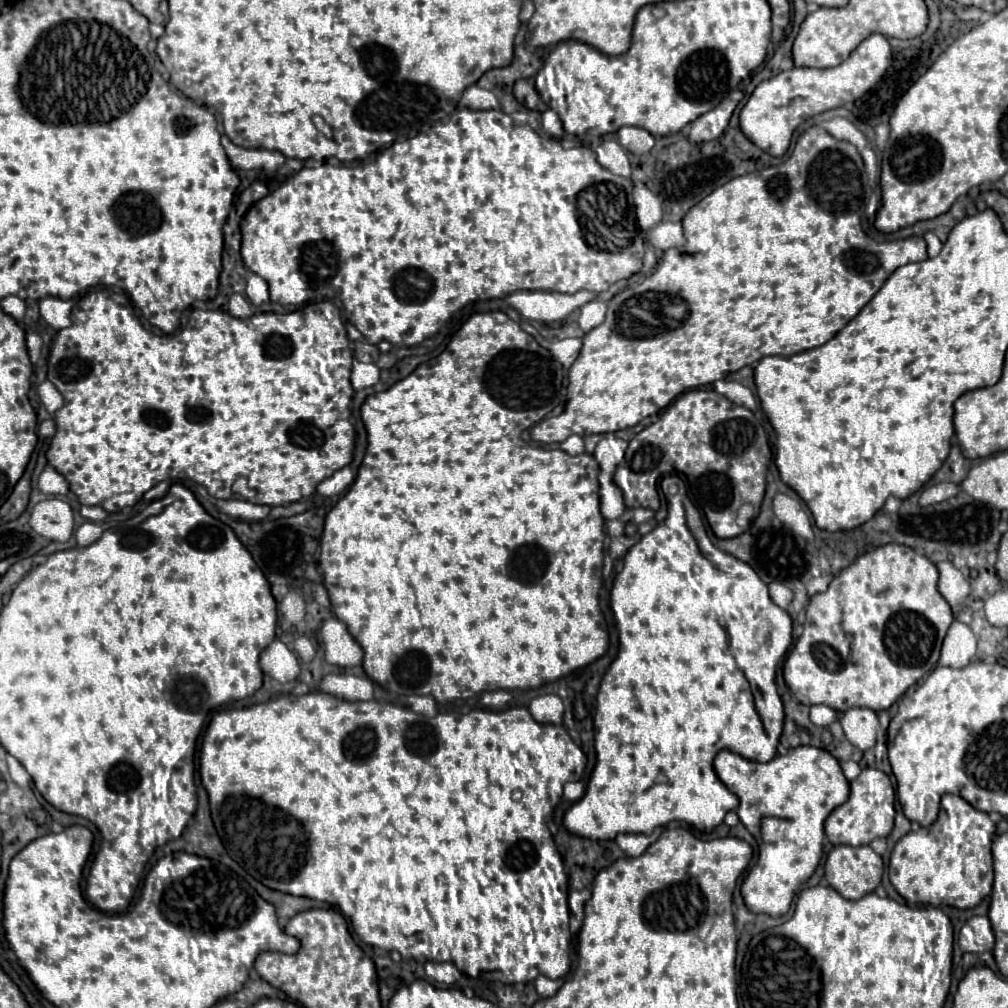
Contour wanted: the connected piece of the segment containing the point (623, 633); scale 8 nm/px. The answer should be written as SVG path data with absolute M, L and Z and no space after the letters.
M669 474L661 482L661 490L669 504L669 514L664 522L653 532L645 534L635 546L629 548L625 556L623 570L615 576L611 588L611 610L615 614L617 630L619 630L619 652L611 662L607 674L601 680L597 694L597 714L595 714L595 752L597 764L589 778L587 790L583 798L579 798L563 816L563 824L571 834L591 838L591 840L613 840L621 832L639 832L651 834L657 826L665 826L667 822L687 822L699 832L711 832L719 826L729 810L739 806L739 798L731 794L725 784L717 778L713 770L713 758L719 750L731 750L753 762L769 762L777 753L777 744L783 731L784 707L778 694L777 681L782 678L783 662L791 646L791 617L783 608L773 604L767 592L767 584L755 574L755 570L737 560L735 556L715 548L707 538L703 516L697 506L691 504L685 492L685 484L679 476Z

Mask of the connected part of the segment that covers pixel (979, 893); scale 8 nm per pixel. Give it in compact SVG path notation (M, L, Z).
M945 794L935 824L927 830L905 834L893 848L889 860L889 880L907 904L975 908L991 894L991 842L995 824L991 818L975 810L961 796Z

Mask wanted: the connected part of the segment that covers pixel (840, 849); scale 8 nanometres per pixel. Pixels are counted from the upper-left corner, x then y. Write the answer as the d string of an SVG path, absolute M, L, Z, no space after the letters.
M835 846L825 860L825 878L847 900L873 892L883 876L883 860L869 846Z

